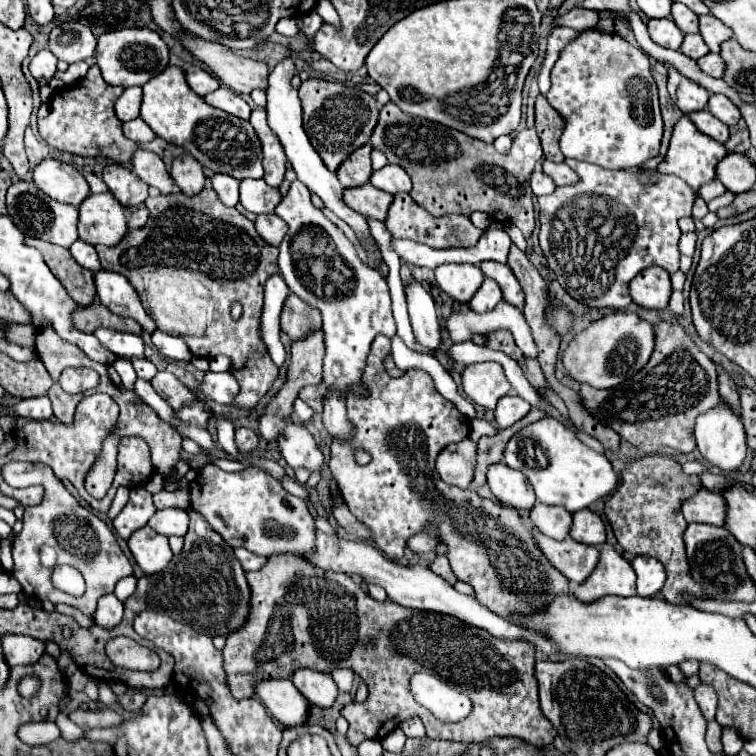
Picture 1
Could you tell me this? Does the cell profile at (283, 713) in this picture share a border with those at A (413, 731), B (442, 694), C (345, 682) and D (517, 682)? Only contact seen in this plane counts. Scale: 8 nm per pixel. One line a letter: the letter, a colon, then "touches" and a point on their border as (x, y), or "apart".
A: apart
B: apart
C: apart
D: touches (269, 679)

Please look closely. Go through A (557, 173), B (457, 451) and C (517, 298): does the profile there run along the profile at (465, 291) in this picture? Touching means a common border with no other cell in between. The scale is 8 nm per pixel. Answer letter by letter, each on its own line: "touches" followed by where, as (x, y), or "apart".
A: apart
B: apart
C: touches (481, 270)

